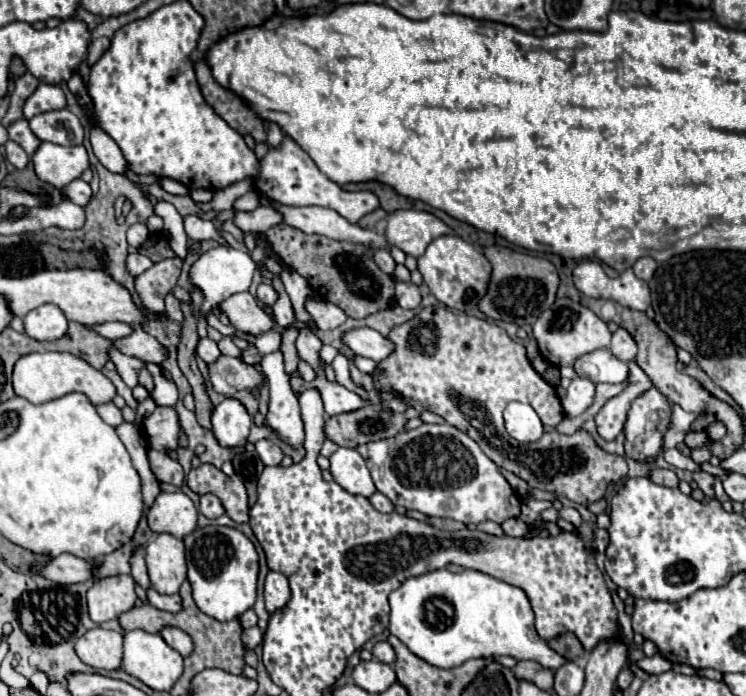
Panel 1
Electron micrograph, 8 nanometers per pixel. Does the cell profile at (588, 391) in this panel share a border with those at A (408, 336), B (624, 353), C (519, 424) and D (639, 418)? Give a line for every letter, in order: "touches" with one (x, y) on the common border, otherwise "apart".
A: touches (562, 408)
B: apart
C: apart
D: apart

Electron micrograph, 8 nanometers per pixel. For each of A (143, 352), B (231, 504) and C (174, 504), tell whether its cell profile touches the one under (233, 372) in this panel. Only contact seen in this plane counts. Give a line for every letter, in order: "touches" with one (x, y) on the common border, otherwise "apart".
A: apart
B: apart
C: apart

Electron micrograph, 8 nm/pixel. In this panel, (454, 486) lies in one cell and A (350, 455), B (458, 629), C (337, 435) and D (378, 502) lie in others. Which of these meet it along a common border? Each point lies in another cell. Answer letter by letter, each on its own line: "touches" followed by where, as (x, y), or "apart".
A: touches (368, 468)
B: apart
C: touches (380, 439)
D: touches (387, 497)

